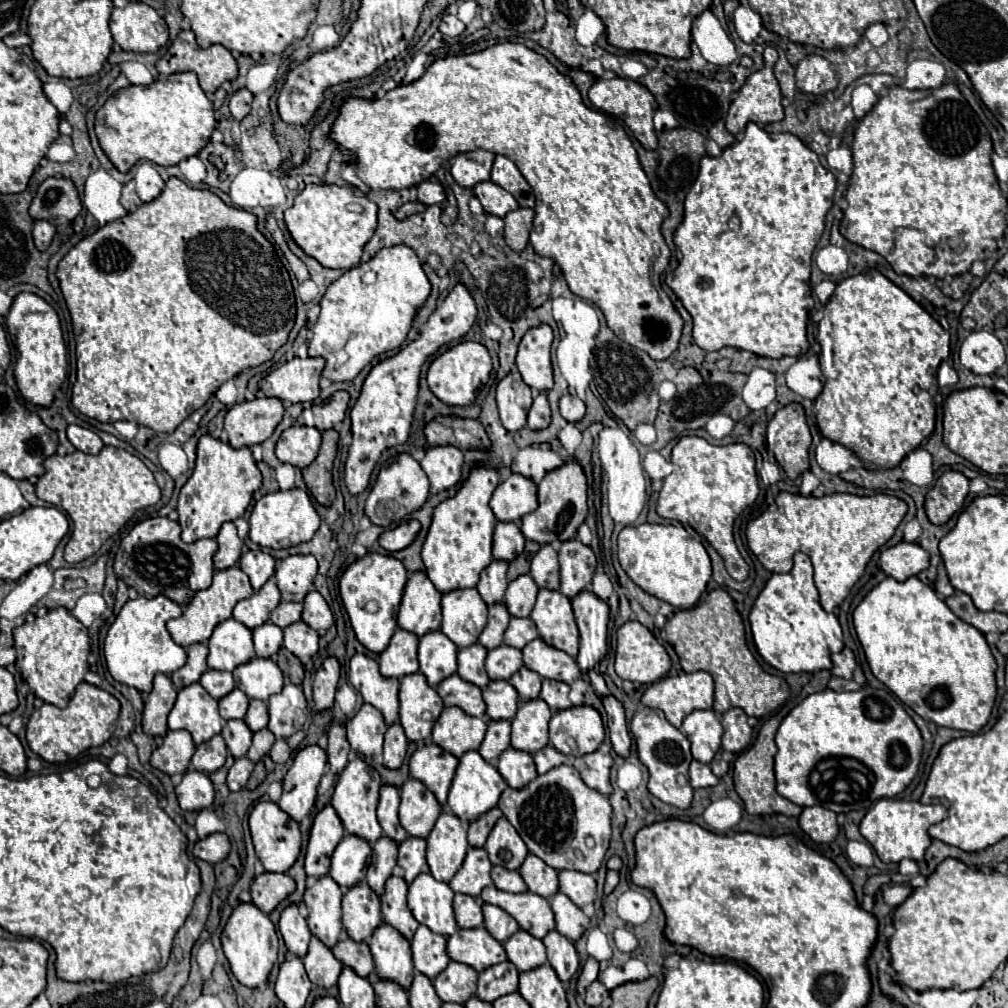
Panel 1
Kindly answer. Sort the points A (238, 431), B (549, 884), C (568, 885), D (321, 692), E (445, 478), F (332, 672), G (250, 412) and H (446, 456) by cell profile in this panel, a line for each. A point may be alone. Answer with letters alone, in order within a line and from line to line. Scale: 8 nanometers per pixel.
A G
B
C
D F
E H

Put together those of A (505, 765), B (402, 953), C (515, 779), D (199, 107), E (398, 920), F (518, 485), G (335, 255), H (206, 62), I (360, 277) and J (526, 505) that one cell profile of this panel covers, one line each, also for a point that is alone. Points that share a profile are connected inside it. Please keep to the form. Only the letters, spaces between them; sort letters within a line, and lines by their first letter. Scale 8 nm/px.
A C
B
D
E
F J
G
H
I

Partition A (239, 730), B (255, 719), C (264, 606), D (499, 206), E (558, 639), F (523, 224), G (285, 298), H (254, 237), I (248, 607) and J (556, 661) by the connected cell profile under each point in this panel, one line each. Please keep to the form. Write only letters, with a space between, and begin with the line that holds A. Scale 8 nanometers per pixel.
A
B
C I
D
E
F
G H
J

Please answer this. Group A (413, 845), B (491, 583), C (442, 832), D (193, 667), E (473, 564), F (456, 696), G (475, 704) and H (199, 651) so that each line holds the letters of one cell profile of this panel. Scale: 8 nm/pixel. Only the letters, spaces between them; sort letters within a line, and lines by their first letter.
A
B
C
D H
E
F G

